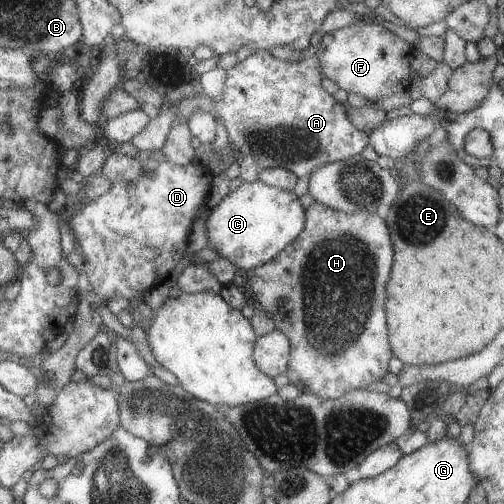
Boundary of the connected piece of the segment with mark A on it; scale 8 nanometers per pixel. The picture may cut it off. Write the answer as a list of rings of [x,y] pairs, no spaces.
[[[255,51],[243,61],[238,61],[228,71],[226,87],[222,100],[217,102],[194,85],[189,90],[180,104],[165,111],[150,121],[139,135],[135,136],[131,143],[138,151],[150,152],[162,151],[172,128],[178,120],[189,122],[200,111],[210,113],[216,121],[224,124],[228,133],[229,143],[233,144],[233,150],[241,156],[253,156],[257,165],[262,169],[283,168],[292,171],[297,177],[311,176],[313,172],[327,164],[351,159],[361,155],[361,152],[370,144],[370,134],[367,131],[357,129],[353,122],[347,118],[343,103],[339,104],[325,88],[323,88],[322,66],[317,56],[303,59],[302,61],[283,61],[276,58],[270,51]]]

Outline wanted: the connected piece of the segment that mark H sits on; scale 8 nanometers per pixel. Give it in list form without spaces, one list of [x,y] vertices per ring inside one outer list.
[[[314,201],[307,208],[307,224],[305,231],[292,243],[280,256],[271,260],[268,264],[257,268],[251,278],[251,287],[258,299],[262,310],[276,322],[276,329],[287,334],[292,342],[292,354],[289,367],[285,375],[291,385],[294,385],[300,393],[310,393],[319,396],[322,400],[341,399],[350,391],[365,389],[371,384],[382,382],[383,378],[389,373],[389,362],[394,353],[389,344],[389,328],[387,328],[387,314],[385,314],[385,300],[387,300],[387,280],[393,268],[393,240],[387,222],[383,217],[363,212],[358,214],[343,213],[333,208],[328,208],[319,202]]]

